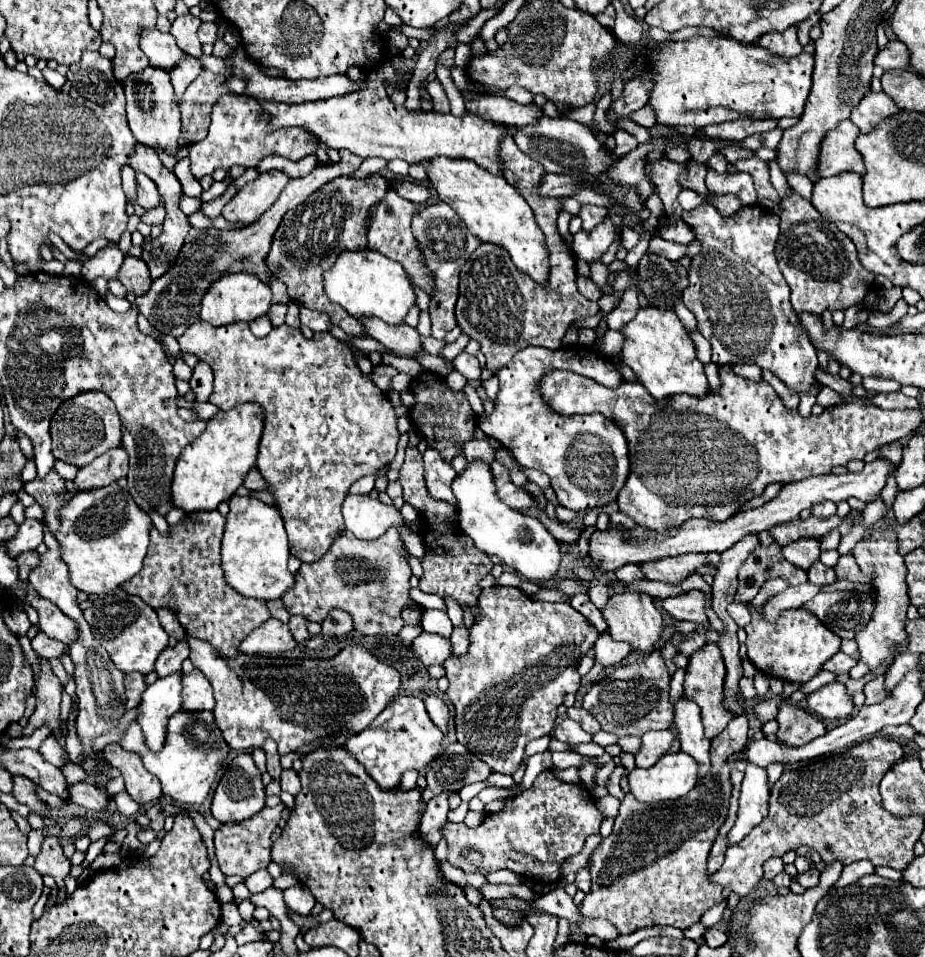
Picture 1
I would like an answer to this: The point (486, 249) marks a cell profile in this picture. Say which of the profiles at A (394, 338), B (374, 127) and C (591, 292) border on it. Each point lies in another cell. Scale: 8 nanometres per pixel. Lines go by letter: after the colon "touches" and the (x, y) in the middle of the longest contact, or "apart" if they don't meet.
A: apart
B: touches (498, 151)
C: touches (581, 293)

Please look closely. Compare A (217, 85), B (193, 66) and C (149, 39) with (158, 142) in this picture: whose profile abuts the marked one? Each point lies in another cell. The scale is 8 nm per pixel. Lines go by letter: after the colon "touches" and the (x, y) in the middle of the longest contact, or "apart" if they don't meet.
A: touches (180, 124)
B: touches (172, 87)
C: touches (159, 66)

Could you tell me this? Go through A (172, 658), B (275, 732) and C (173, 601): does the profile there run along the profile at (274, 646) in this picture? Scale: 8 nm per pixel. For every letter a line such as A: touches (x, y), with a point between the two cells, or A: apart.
A: apart
B: touches (259, 654)
C: touches (249, 633)

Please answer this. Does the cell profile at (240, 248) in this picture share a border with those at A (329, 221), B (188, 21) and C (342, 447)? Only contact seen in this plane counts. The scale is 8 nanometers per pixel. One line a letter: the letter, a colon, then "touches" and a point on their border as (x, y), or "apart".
A: touches (279, 225)
B: apart
C: touches (189, 326)

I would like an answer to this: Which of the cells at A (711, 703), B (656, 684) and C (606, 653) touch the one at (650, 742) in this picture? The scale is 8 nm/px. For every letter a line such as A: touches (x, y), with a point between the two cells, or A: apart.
A: apart
B: touches (654, 729)
C: apart

